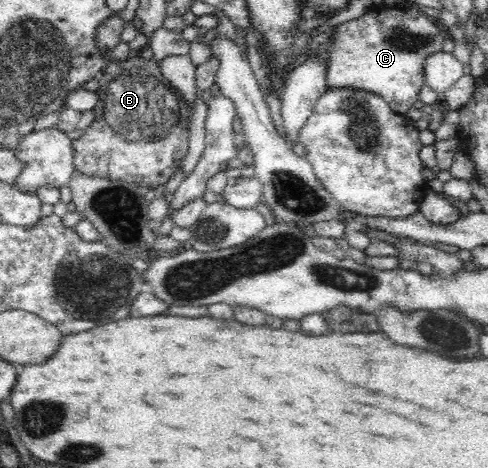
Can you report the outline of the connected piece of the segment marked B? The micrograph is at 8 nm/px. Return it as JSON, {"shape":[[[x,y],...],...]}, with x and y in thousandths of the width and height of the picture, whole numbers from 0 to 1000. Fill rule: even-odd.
{"shape":[[[289,118],[217,137],[197,169],[203,171],[197,194],[203,214],[191,229],[191,263],[170,278],[164,295],[145,301],[154,361],[184,378],[275,391],[299,408],[338,395],[385,327],[383,229],[369,197],[334,165],[324,132],[314,124],[299,130]]]}

